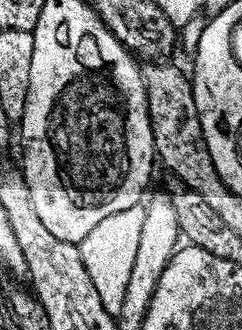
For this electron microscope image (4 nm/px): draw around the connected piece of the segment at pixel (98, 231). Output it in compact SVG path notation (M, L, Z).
M143 203L130 206L126 210L118 210L110 214L110 218L102 218L86 238L79 242L82 262L86 266L86 274L90 274L90 282L94 282L94 290L100 292L105 302L118 302L126 298L124 284L130 282L130 270L134 270L134 258L138 254L138 238L142 235L144 221Z

